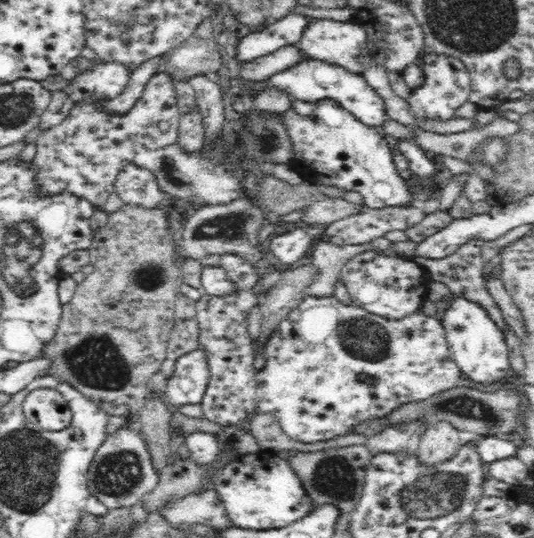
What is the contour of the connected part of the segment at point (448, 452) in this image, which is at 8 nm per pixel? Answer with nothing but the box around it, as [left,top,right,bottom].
[416,421,473,466]

